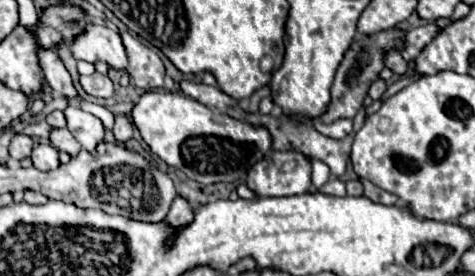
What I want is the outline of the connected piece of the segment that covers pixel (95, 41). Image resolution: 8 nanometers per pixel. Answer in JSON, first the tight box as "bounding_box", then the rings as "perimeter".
{"bounding_box":[69,26,127,70],"perimeter":[[[87,26],[73,40],[69,40],[69,50],[75,60],[103,60],[113,70],[127,68],[127,52],[123,48],[121,36],[117,30],[111,30],[107,26]]]}

